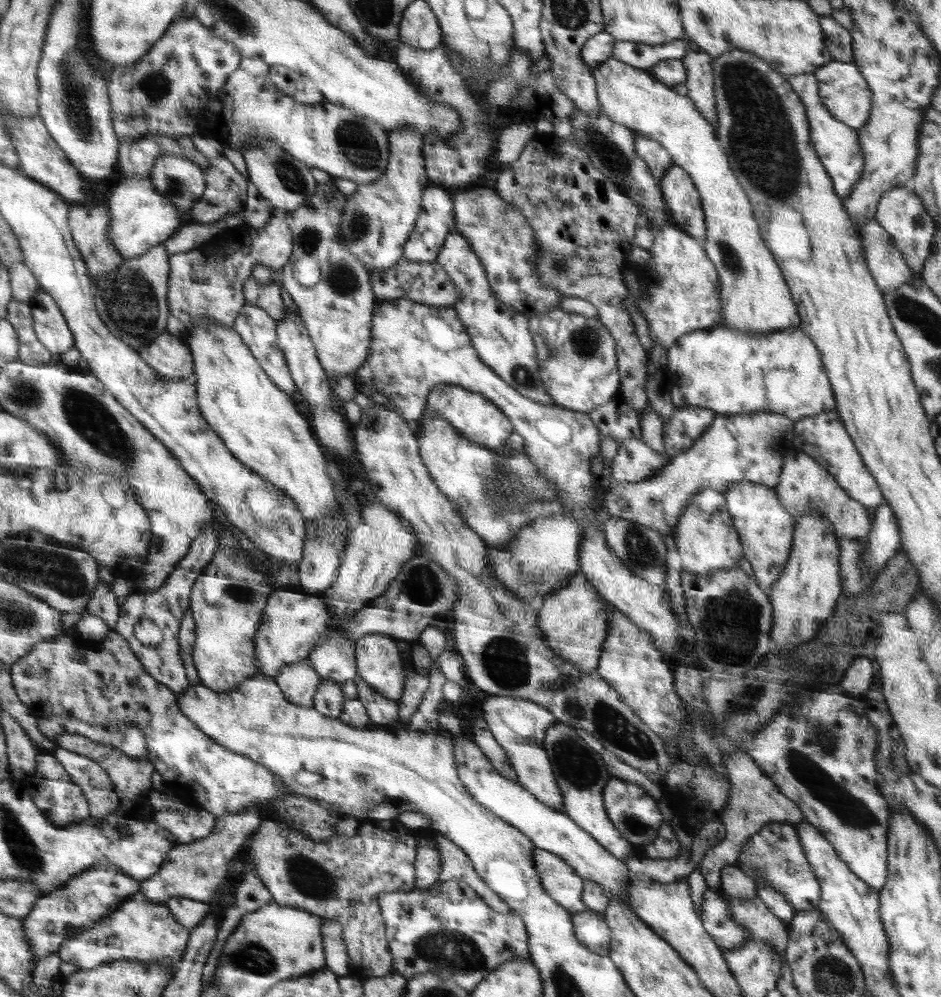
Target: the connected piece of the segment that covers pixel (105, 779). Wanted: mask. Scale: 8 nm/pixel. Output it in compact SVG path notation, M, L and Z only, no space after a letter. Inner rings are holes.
M57 747L52 753L72 779L81 786L89 802L91 818L105 818L119 810L120 799L114 793L114 785L106 773L96 762Z

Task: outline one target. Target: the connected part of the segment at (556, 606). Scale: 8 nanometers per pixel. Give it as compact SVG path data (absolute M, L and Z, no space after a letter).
M581 572L574 574L566 586L553 592L544 600L542 609L538 613L538 624L541 627L546 644L549 645L550 650L556 656L562 657L578 670L587 673L597 670L597 667L600 666L602 652L604 652L609 627L613 622L613 612L610 610L610 602L597 592L594 585L589 583L587 576L584 576Z

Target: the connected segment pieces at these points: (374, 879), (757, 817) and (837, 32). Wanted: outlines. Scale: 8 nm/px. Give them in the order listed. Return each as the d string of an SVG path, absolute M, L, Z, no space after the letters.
M368 818L360 823L358 832L352 838L334 835L326 842L315 843L280 820L265 819L242 854L247 866L262 879L275 903L338 920L342 925L343 941L349 958L348 976L360 980L375 979L390 974L393 965L378 898L387 892L410 892L416 888L417 843L420 842L417 835L418 830L407 827L398 820L379 821Z
M714 732L718 747L724 751L724 767L726 767L727 778L730 783L730 791L728 791L728 803L723 809L720 817L721 823L726 830L725 838L723 838L716 846L706 851L705 858L698 864L700 872L707 882L710 889L721 890L721 870L725 866L735 865L741 846L750 835L758 832L765 824L785 821L792 825L801 823L805 820L802 811L798 806L792 803L792 800L783 796L773 782L764 775L758 766L749 758L747 754L742 754L740 750L732 750L732 744L726 742L722 738L720 732Z
M820 16L819 21L823 32L826 49L830 51L833 60L852 62L853 46L851 31L838 24L831 16Z

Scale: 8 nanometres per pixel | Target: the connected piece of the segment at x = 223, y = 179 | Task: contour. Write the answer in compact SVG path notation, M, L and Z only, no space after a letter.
M224 157L209 159L210 166L205 173L205 191L198 199L198 202L190 209L190 216L195 222L216 222L228 214L244 213L246 203L246 193L248 179L244 177L235 167Z

